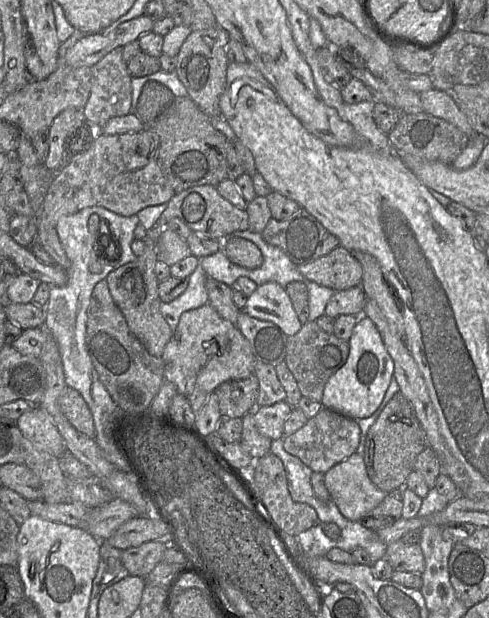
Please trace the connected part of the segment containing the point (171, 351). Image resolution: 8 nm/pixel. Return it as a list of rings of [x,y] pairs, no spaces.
[[[209,303],[182,313],[161,358],[164,380],[175,385],[177,393],[188,399],[195,413],[220,384],[254,374],[256,363],[249,341],[235,324],[223,319]]]

